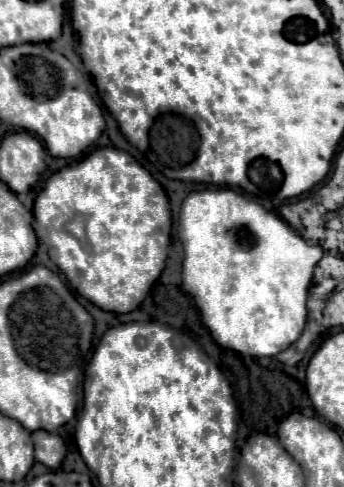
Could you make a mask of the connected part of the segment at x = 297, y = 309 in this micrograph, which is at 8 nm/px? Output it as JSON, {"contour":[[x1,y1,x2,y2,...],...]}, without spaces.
{"contour":[[231,189,189,193,181,205,179,239,185,249,183,289,193,295,203,323,221,347,251,357,273,357,301,335,307,321,307,289,313,269,323,257,319,245,305,243,279,215,265,211,253,198]]}

